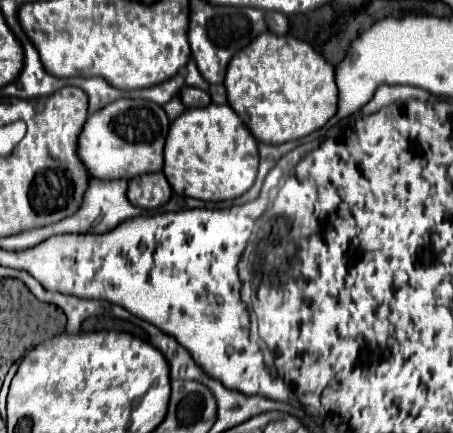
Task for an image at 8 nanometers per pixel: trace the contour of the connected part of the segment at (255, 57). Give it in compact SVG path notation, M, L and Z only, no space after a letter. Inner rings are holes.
M263 32L253 40L253 44L241 48L237 56L229 62L225 74L225 90L227 102L249 128L253 138L263 144L283 144L309 136L327 124L327 120L337 112L337 84L335 84L335 68L305 40L299 40L291 34L277 36L271 32Z

